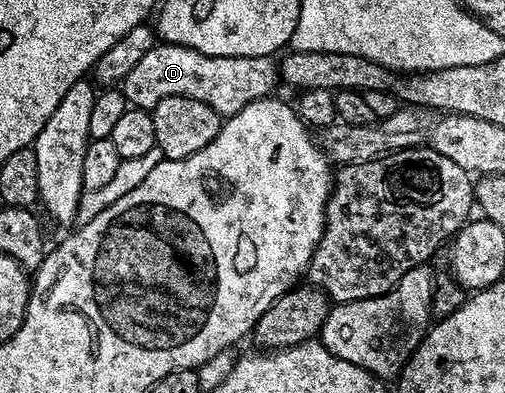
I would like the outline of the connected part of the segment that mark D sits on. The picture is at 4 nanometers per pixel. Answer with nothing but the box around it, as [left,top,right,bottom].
[122,44,278,116]

